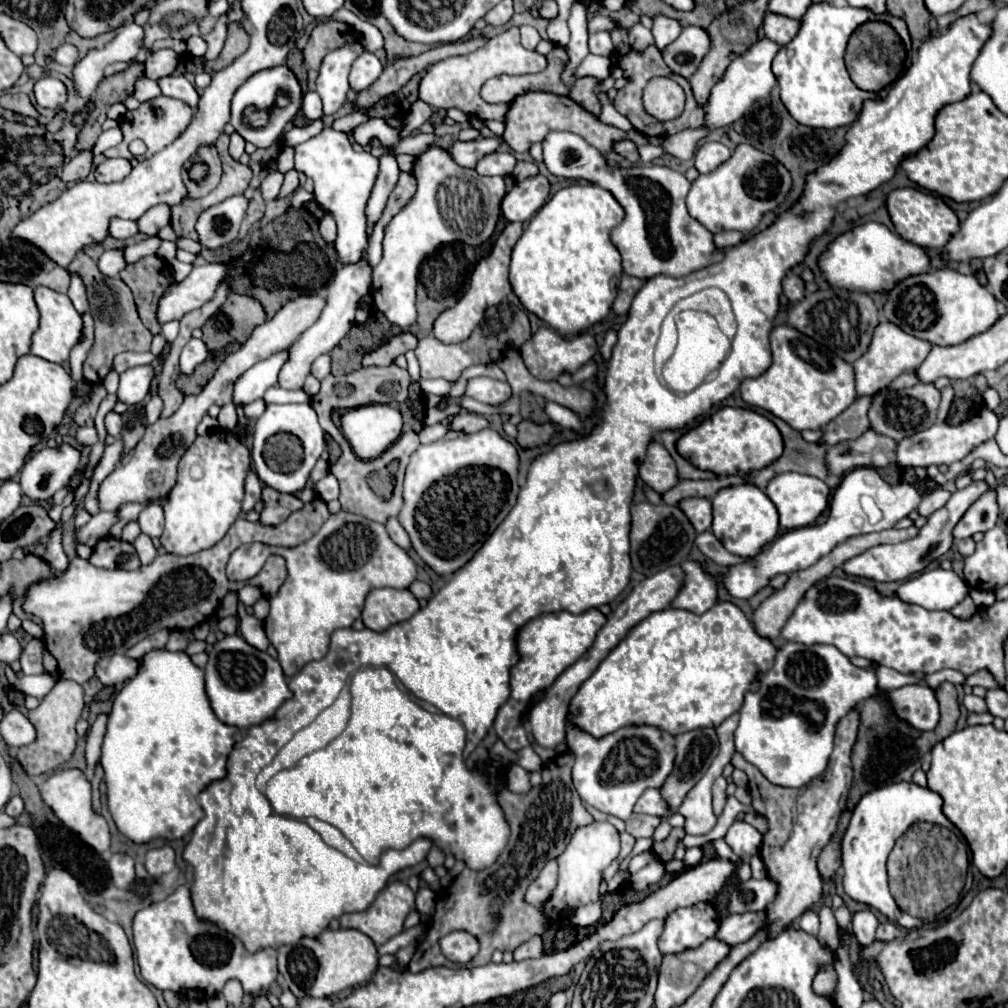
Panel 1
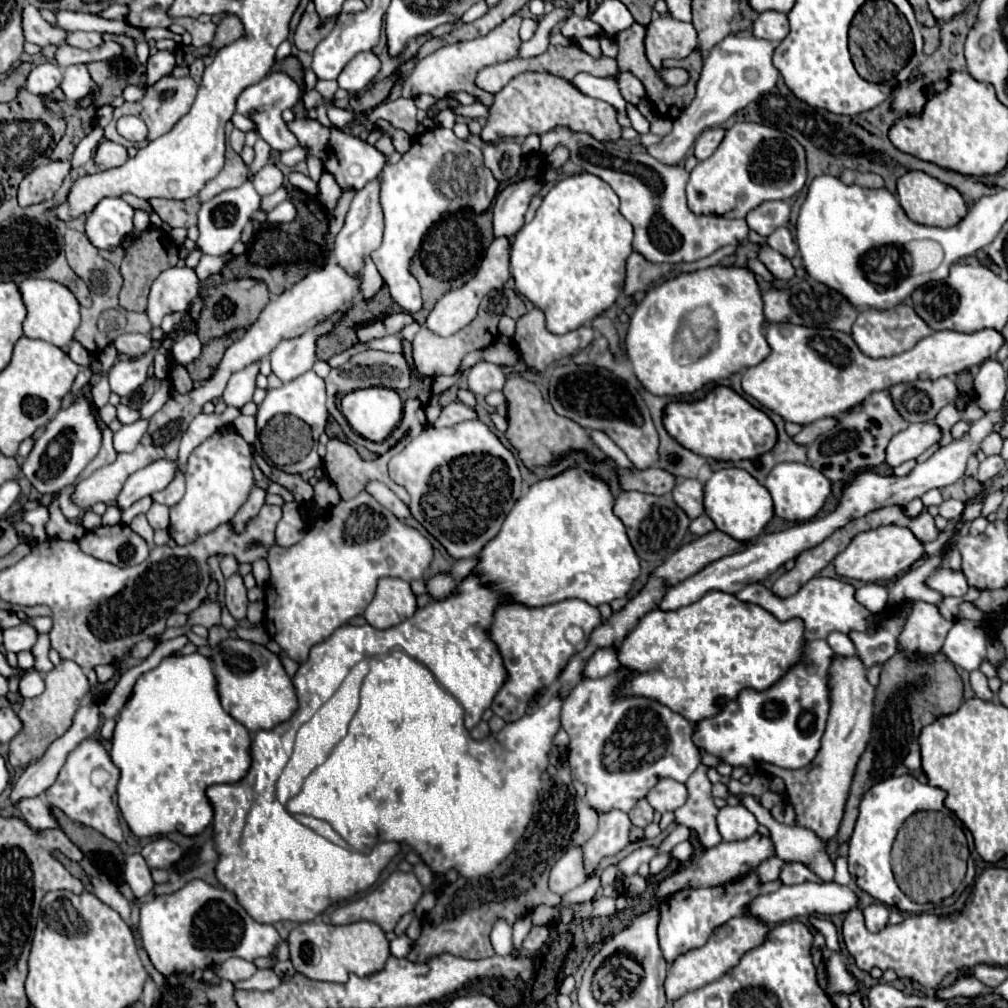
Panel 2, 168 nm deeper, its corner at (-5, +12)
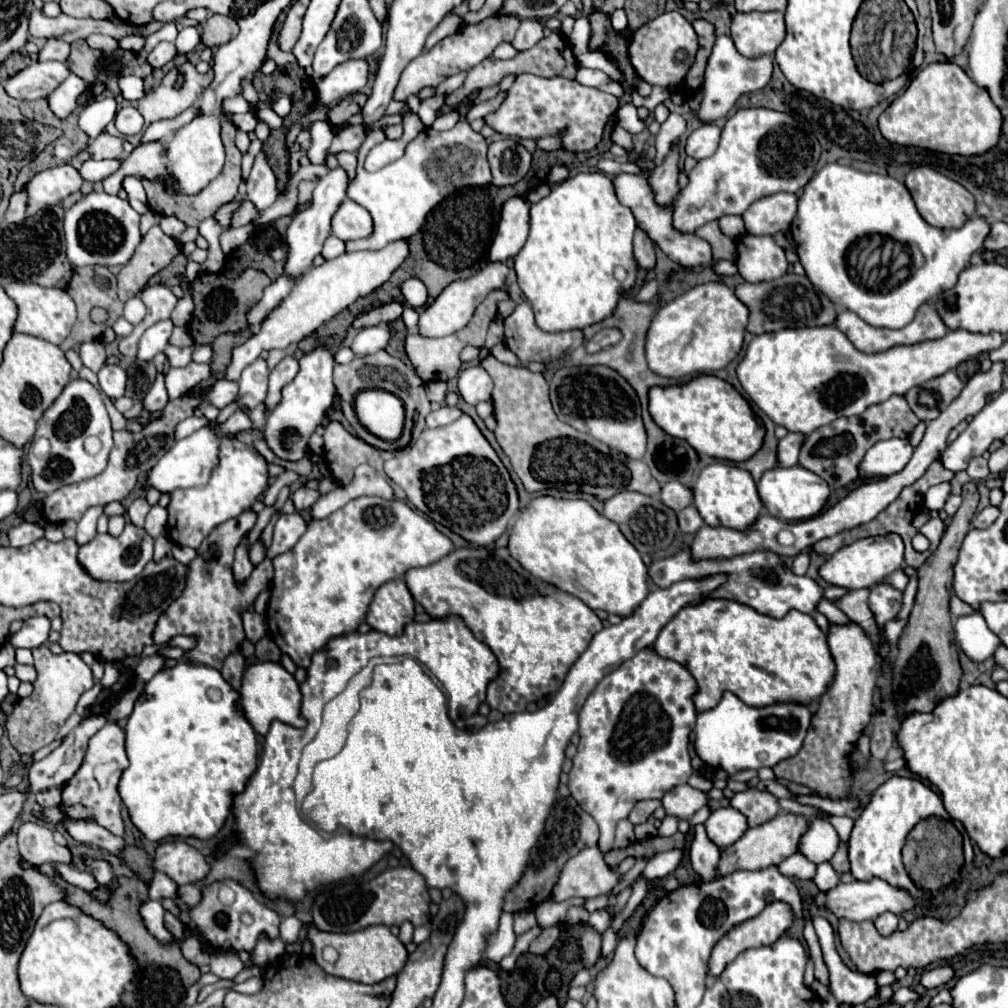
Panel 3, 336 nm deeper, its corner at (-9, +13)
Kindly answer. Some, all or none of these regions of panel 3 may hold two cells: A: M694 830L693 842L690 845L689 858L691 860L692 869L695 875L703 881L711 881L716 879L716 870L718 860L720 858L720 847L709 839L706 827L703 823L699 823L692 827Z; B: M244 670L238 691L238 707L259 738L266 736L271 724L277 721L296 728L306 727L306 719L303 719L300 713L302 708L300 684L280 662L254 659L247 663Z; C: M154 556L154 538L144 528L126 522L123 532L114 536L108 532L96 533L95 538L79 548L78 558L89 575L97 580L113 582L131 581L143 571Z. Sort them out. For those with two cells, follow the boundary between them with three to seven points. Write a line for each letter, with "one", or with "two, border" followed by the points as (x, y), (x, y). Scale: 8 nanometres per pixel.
A: one
B: one
C: one

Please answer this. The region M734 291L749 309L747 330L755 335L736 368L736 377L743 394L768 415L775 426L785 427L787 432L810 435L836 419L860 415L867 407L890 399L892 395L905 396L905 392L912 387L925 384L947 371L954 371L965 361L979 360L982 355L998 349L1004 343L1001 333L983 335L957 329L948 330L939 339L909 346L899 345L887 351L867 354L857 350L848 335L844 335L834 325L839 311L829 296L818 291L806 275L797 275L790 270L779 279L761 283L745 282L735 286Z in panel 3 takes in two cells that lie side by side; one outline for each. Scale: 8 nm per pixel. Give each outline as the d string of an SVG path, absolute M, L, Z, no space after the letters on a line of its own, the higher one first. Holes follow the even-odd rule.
M791 270L779 279L761 283L745 282L735 286L734 291L749 309L747 330L755 336L780 329L834 325L837 321L839 311L829 296L818 291L806 275L797 275Z
M836 325L780 329L759 334L752 339L743 360L736 368L736 377L743 394L768 415L775 426L785 427L787 432L810 435L836 419L860 415L867 407L890 399L892 395L905 396L905 392L912 387L925 384L947 371L954 371L965 361L979 360L982 355L998 349L1003 343L1004 336L1001 333L983 335L957 329L948 330L939 339L909 346L899 345L890 347L887 351L867 354L857 350L849 341L848 335L844 335Z

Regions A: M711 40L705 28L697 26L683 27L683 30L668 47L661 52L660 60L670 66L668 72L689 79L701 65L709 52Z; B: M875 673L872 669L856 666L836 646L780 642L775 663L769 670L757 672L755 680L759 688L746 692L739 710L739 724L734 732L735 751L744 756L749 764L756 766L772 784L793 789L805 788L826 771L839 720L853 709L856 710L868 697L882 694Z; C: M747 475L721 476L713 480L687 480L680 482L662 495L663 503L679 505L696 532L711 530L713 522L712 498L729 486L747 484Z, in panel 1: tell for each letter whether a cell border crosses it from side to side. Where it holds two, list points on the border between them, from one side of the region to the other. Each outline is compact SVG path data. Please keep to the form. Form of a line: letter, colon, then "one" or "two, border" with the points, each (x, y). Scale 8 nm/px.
A: one
B: one
C: two, border (711, 500), (705, 497), (692, 496), (685, 497), (679, 504)

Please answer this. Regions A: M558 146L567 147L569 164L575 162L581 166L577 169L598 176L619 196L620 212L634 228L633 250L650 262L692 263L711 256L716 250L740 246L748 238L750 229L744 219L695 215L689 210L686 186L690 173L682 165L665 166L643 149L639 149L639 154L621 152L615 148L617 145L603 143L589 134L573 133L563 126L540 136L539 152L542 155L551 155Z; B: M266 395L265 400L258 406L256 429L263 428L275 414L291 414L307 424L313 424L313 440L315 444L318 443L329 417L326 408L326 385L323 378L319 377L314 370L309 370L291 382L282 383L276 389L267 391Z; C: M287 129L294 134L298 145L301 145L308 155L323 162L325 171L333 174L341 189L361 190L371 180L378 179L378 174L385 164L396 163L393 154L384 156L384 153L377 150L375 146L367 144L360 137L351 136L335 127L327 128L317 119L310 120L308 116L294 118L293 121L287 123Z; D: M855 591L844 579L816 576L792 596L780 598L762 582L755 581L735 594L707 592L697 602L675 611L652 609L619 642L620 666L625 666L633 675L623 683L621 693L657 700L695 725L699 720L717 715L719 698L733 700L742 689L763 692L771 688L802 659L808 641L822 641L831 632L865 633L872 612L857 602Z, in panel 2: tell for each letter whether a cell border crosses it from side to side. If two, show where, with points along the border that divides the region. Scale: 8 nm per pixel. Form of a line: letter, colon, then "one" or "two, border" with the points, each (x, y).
A: one
B: one
C: one
D: two, border (733, 595), (760, 605), (781, 621), (799, 618), (808, 640)

